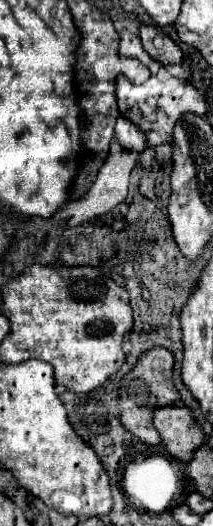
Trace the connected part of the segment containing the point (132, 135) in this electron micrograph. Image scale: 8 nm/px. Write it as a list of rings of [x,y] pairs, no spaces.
[[[123,116],[117,118],[117,126],[115,126],[115,138],[129,148],[131,152],[143,152],[147,148],[145,144],[145,136]]]

